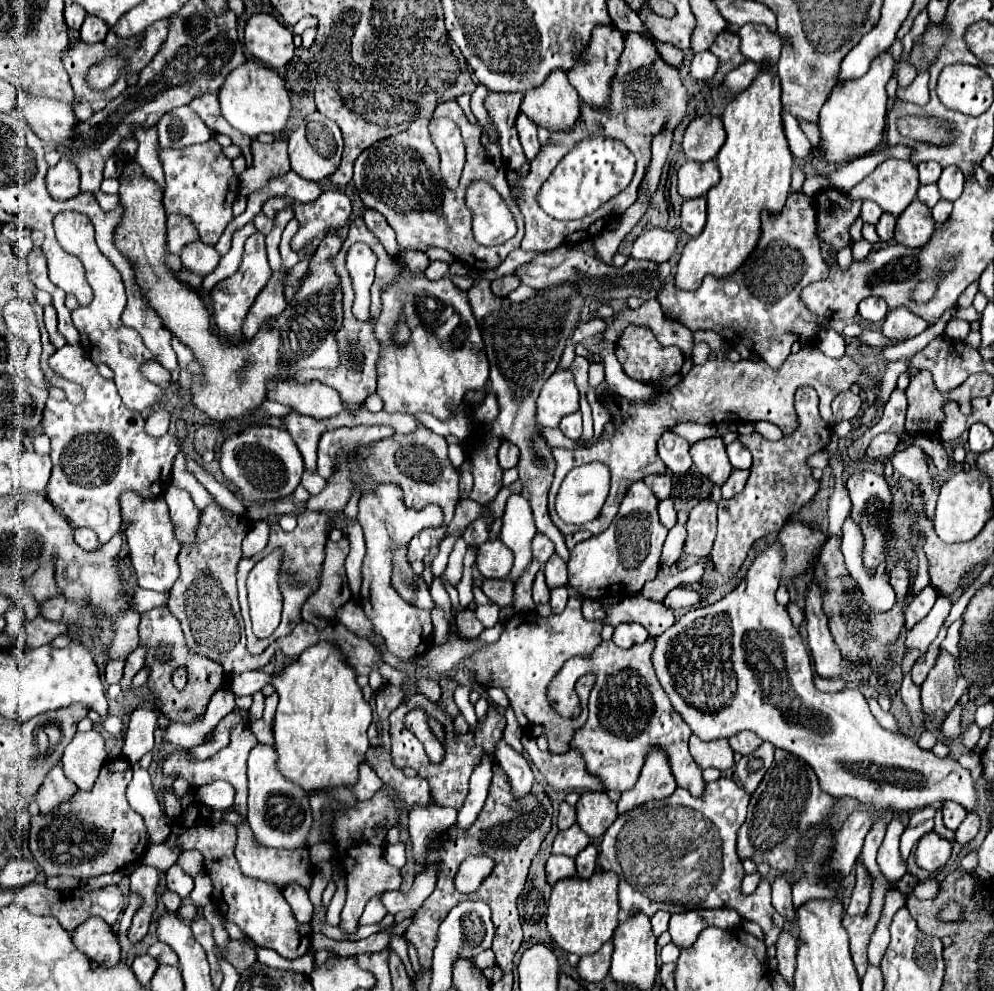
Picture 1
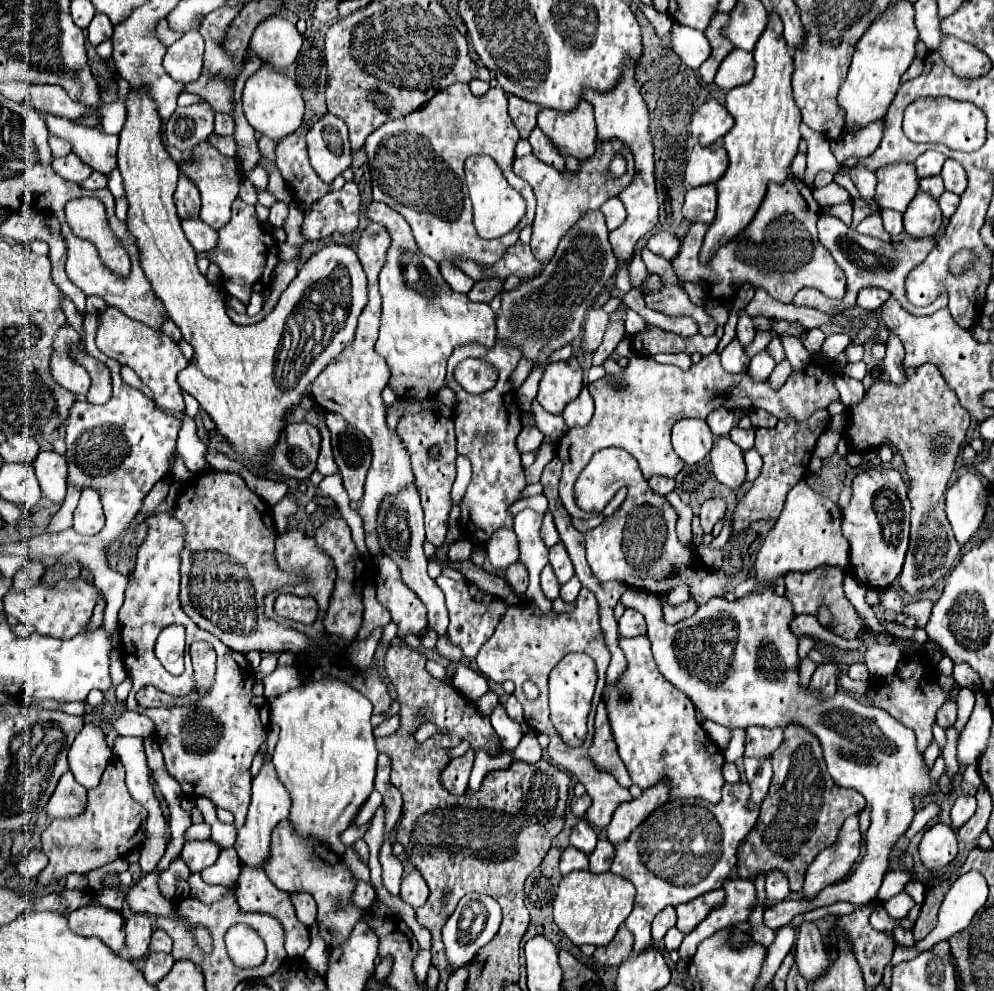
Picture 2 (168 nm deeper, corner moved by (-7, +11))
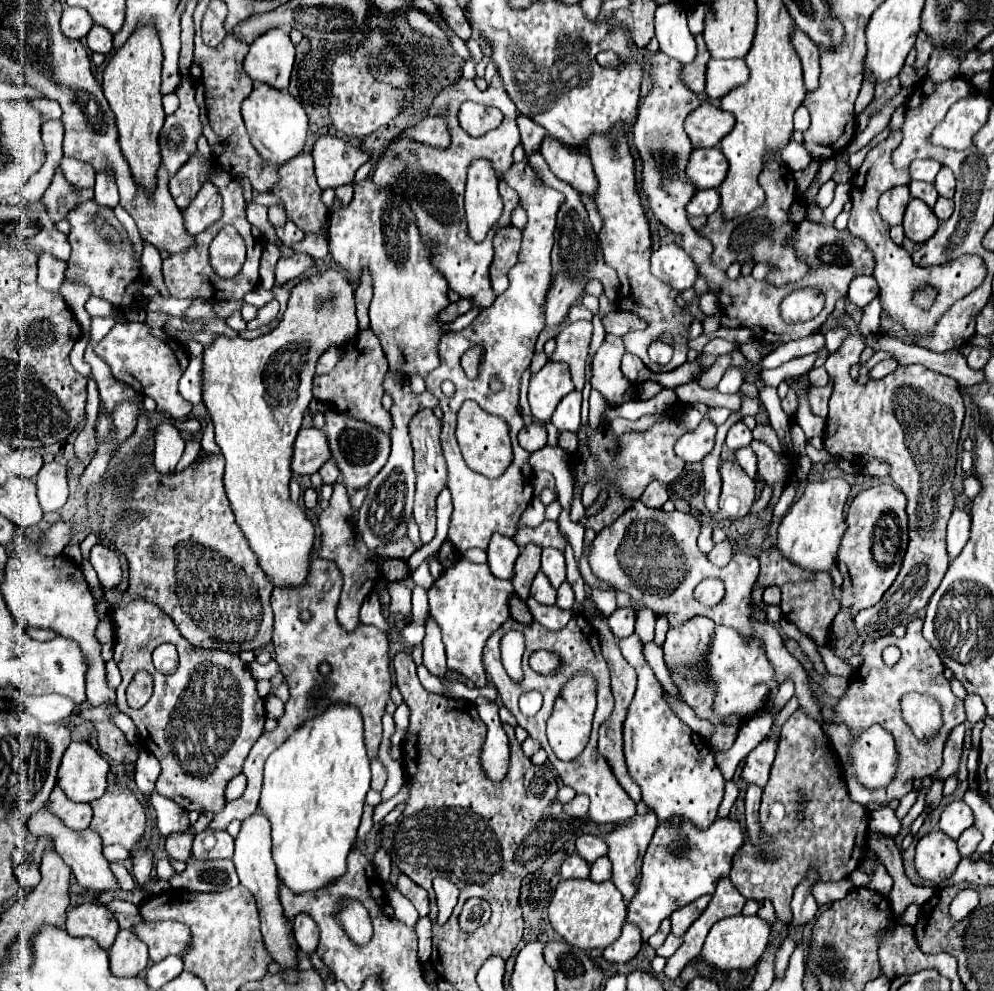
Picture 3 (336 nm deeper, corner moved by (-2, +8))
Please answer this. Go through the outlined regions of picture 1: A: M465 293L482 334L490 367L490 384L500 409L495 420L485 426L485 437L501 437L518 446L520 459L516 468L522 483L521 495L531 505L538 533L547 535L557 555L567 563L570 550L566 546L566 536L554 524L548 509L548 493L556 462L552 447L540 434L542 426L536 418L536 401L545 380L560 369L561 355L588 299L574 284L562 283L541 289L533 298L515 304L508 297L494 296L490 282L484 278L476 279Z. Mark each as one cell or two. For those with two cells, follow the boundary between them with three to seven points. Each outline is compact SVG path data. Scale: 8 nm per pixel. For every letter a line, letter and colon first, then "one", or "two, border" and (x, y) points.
A: one

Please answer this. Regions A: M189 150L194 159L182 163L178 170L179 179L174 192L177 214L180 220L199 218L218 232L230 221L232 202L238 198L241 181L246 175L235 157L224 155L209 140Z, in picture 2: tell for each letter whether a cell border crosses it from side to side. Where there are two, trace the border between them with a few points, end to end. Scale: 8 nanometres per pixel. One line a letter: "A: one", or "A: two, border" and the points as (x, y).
A: two, border (178, 174), (182, 173), (197, 188), (200, 197), (199, 217)

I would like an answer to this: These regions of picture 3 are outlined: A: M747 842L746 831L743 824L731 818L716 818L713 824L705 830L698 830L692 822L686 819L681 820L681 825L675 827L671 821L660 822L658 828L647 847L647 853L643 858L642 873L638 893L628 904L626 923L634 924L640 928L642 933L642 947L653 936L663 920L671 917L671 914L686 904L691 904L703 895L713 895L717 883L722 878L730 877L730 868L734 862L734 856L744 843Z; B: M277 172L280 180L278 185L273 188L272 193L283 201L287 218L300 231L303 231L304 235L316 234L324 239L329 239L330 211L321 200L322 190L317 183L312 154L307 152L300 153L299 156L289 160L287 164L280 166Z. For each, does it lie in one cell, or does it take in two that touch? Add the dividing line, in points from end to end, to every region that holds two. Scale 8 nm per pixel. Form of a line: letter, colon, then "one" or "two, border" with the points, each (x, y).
A: one
B: one

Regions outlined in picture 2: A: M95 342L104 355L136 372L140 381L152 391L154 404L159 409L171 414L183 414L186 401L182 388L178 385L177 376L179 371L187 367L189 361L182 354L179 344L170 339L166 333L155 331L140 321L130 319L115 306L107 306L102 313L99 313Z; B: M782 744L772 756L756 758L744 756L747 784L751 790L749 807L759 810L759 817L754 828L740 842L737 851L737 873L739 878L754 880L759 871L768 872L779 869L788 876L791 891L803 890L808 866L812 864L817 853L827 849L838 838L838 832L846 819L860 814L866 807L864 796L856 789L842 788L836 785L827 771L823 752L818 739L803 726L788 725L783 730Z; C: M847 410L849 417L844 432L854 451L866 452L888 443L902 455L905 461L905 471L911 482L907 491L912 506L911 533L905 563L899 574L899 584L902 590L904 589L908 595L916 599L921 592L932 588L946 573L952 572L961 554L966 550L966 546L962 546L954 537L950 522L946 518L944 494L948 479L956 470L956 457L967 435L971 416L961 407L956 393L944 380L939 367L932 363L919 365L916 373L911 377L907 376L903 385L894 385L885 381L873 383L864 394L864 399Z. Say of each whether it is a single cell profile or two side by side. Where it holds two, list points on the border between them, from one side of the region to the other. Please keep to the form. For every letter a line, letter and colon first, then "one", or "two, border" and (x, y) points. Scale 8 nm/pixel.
A: one
B: two, border (772, 756), (772, 776), (766, 796), (758, 807), (759, 809)
C: one

